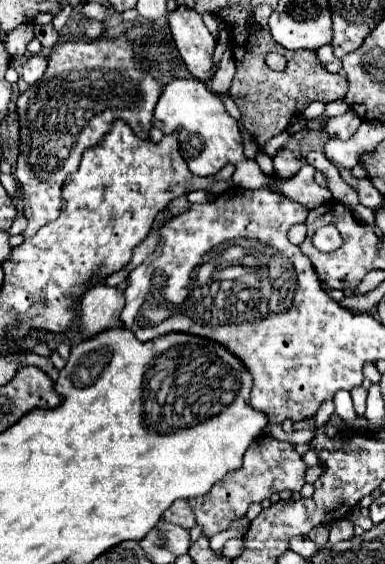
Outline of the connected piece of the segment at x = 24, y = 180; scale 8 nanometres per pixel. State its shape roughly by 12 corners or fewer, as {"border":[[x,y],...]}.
{"border":[[128,35],[56,45],[16,101],[32,237],[116,119],[150,139],[160,83]]}

